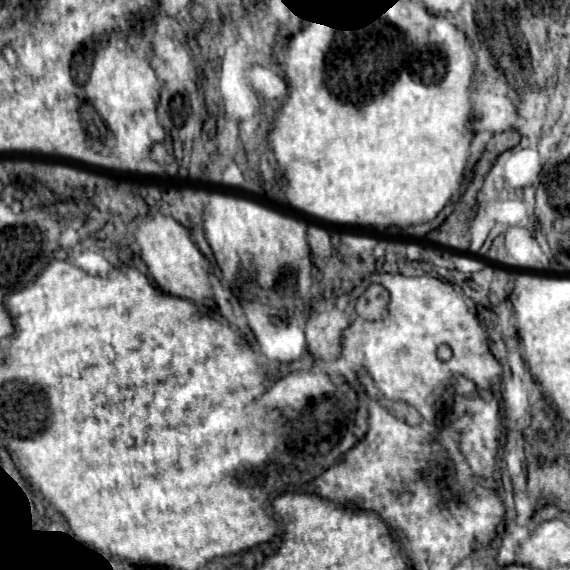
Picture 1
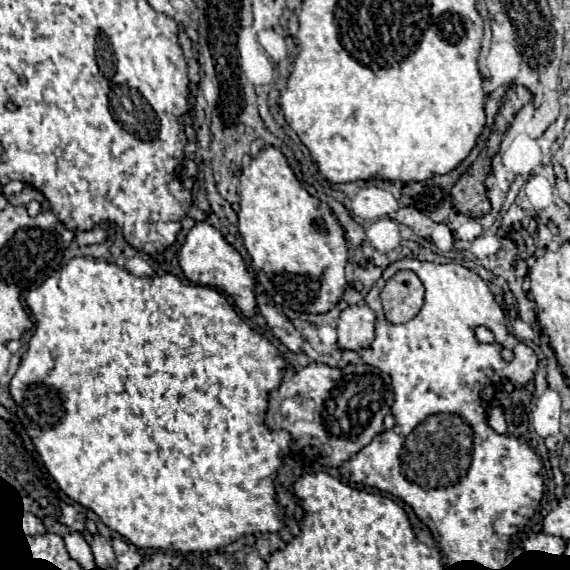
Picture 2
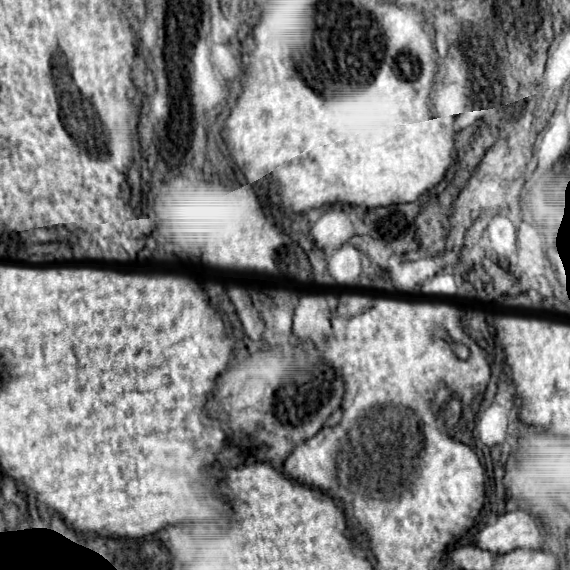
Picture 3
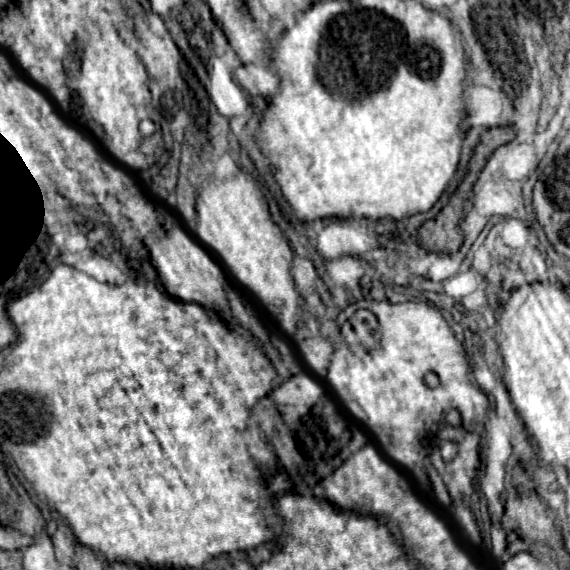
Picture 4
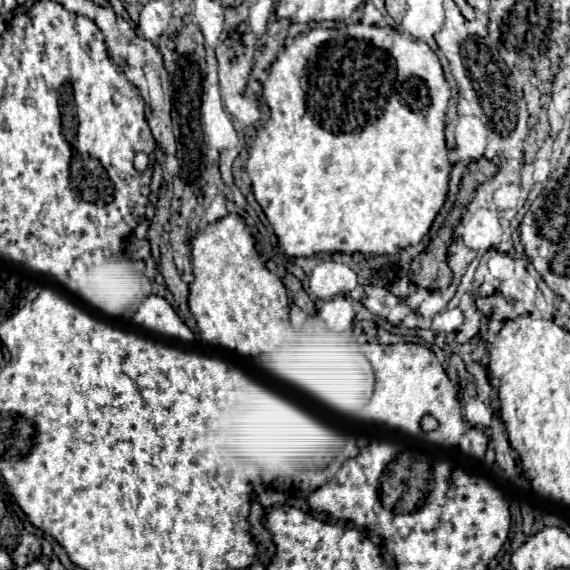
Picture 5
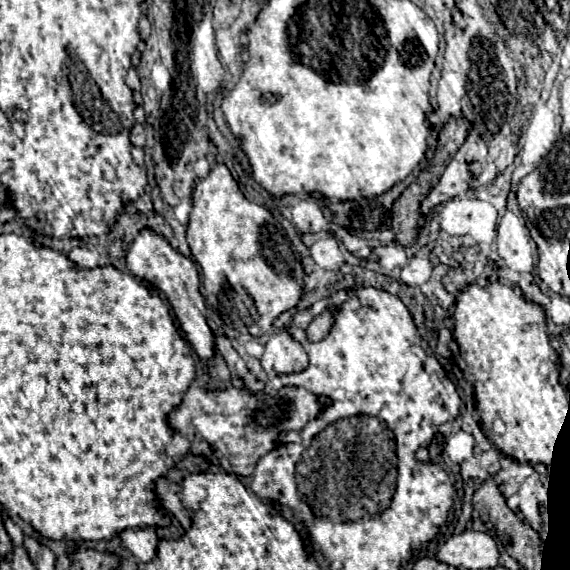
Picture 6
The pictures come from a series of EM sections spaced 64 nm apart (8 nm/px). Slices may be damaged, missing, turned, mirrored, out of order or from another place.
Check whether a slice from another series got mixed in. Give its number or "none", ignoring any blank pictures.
none

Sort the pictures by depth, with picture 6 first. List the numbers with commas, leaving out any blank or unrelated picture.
6, 3, 2, 5, 4, 1

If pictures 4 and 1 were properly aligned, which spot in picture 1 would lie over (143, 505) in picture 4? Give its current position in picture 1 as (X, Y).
(136, 506)

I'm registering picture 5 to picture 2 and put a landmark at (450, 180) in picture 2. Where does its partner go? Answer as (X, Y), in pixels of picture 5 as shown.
(409, 255)

